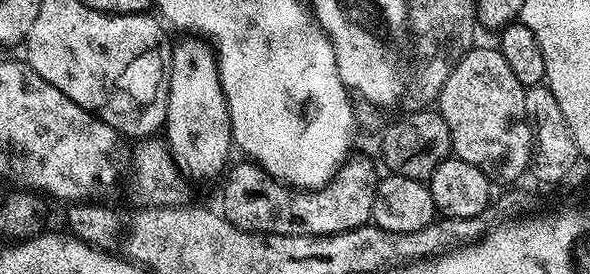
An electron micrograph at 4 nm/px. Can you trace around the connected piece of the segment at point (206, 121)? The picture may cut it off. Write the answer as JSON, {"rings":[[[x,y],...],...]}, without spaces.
{"rings":[[[188,36],[183,39],[183,42],[175,41],[170,51],[164,141],[170,148],[179,174],[187,179],[195,178],[198,182],[206,182],[209,178],[221,179],[231,161],[232,139],[230,113],[218,76],[216,56],[201,41]]]}

